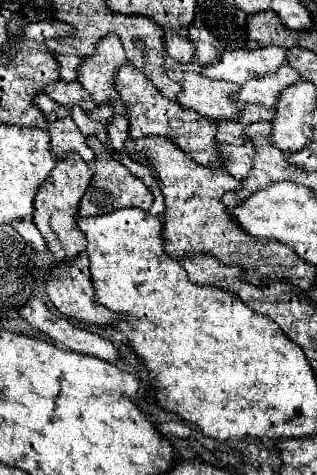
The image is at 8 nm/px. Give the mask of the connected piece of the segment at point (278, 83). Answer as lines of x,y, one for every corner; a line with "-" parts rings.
283,64
275,74
267,74
261,78
253,78
245,82
231,98
237,102
257,102
271,108
279,96
279,92
295,82
301,82
297,72
291,66

